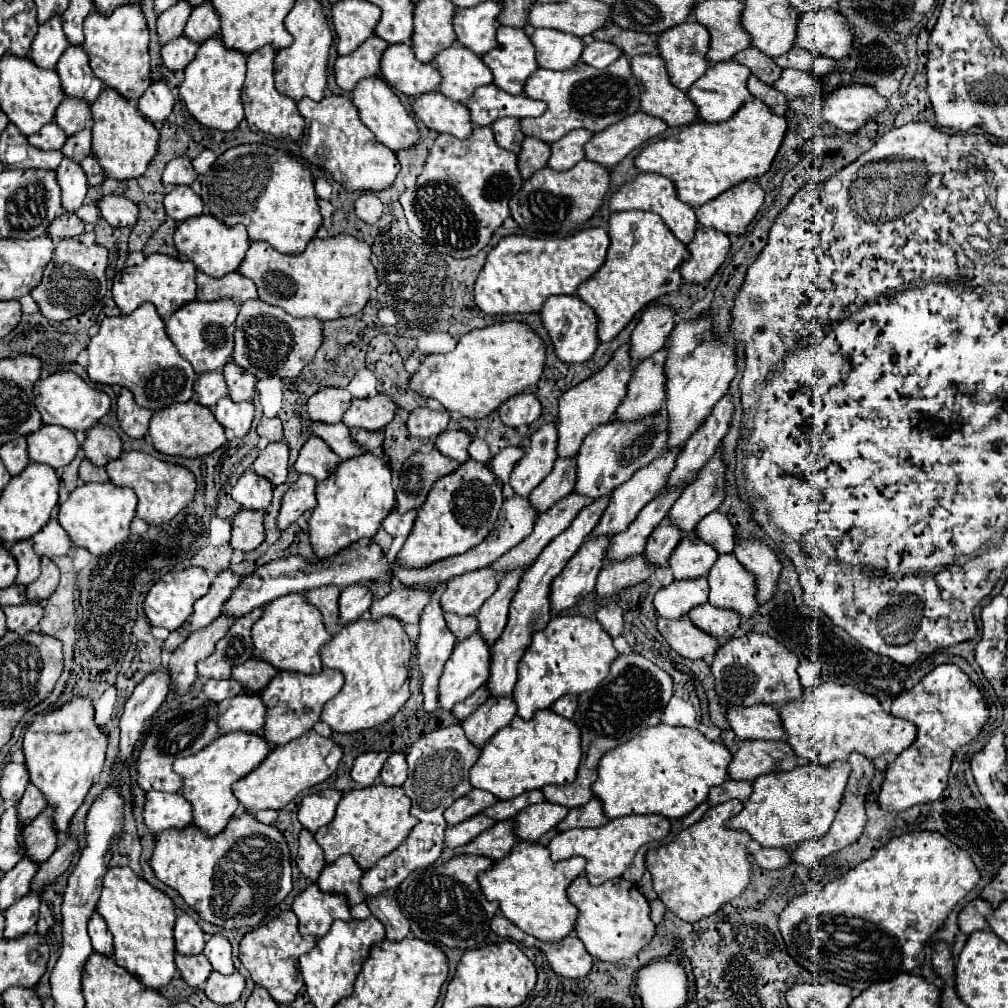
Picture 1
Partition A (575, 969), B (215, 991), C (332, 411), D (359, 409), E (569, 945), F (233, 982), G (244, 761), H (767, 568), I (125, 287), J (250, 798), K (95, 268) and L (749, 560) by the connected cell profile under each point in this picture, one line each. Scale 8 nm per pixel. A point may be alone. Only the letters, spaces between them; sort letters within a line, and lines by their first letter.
A E
B F
C
D
G
H L
I
J
K

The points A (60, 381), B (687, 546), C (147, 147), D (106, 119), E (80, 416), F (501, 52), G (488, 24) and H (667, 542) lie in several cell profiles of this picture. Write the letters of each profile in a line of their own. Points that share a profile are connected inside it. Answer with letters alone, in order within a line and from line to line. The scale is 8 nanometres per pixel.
A E
B
C D
F
G
H

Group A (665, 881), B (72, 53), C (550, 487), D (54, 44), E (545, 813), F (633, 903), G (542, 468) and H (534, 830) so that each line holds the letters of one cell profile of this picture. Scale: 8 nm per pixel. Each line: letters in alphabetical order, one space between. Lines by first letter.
A
B
C
D
E H
F
G

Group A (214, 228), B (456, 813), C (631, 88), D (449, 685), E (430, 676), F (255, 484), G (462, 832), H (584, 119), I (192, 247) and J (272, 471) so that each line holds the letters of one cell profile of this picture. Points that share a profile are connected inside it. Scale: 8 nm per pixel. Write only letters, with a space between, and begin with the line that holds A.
A I
B
C H
D
E
F
G
J

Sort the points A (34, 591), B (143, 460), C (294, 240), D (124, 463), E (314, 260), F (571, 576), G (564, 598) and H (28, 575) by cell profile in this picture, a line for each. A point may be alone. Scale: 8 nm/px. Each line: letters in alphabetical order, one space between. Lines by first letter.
A
B D
C
E
F G
H

